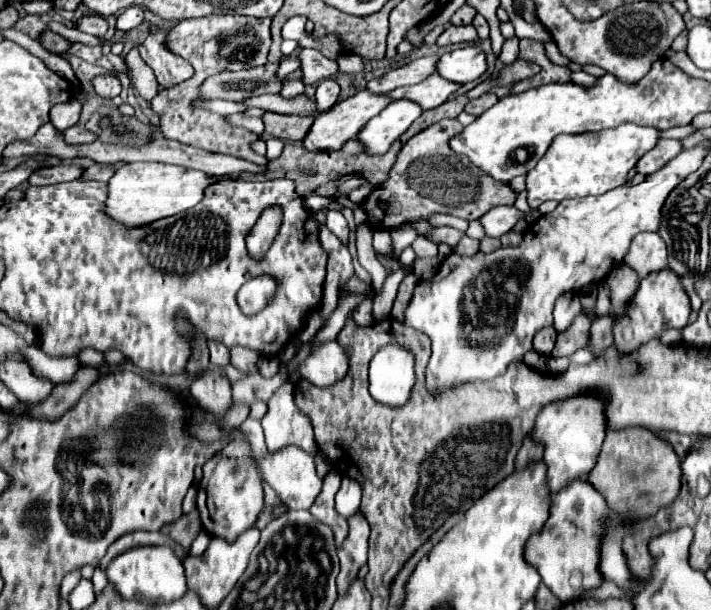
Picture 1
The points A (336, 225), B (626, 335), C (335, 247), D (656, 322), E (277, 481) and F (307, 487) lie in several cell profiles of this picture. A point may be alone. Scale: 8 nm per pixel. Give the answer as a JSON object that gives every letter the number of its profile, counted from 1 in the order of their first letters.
{"A":1,"B":2,"C":3,"D":2,"E":4,"F":4}

